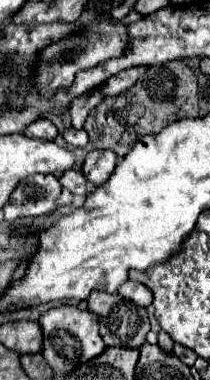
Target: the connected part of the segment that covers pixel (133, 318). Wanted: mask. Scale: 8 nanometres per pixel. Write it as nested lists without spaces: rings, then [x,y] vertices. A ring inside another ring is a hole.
[[[97,290],[89,294],[87,304],[89,310],[99,316],[99,328],[105,346],[139,348],[145,342],[145,334],[149,332],[145,308],[119,294]]]

